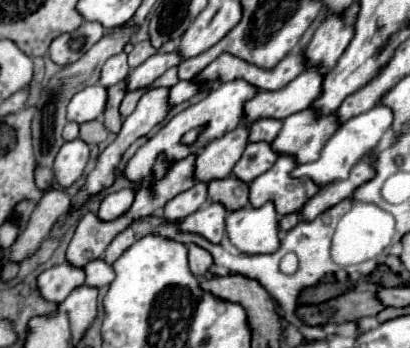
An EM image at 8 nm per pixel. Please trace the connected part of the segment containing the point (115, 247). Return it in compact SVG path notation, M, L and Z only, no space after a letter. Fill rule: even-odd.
M127 227L125 231L121 231L121 233L119 233L111 243L109 243L109 247L105 249L103 259L111 265L113 261L117 261L117 257L119 257L125 249L129 249L129 245L133 245L133 241L135 241L133 229L131 229L131 227Z

